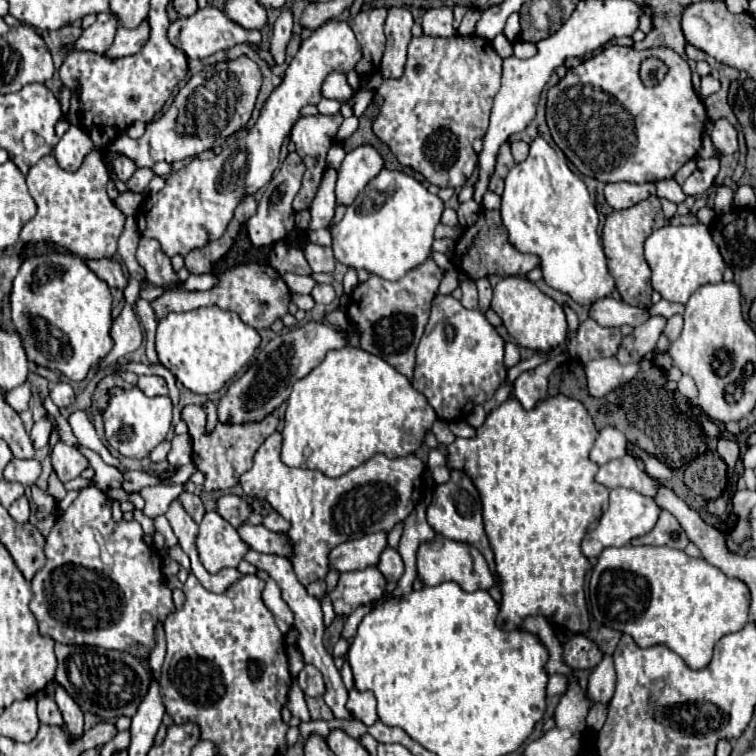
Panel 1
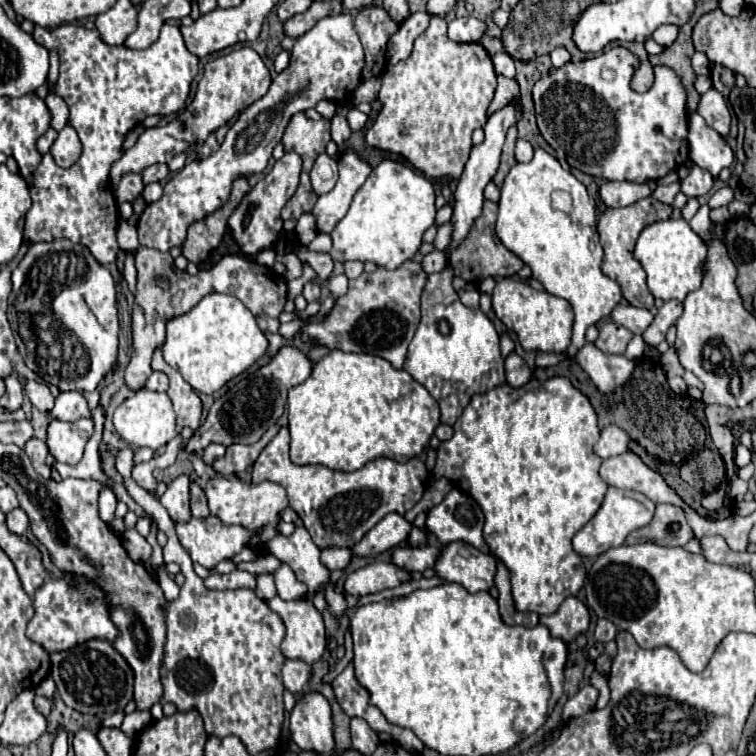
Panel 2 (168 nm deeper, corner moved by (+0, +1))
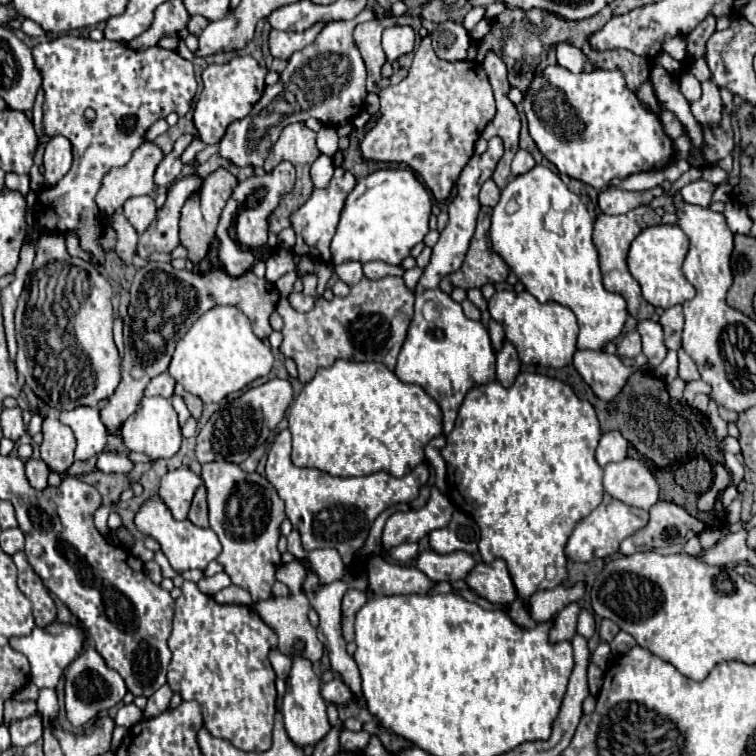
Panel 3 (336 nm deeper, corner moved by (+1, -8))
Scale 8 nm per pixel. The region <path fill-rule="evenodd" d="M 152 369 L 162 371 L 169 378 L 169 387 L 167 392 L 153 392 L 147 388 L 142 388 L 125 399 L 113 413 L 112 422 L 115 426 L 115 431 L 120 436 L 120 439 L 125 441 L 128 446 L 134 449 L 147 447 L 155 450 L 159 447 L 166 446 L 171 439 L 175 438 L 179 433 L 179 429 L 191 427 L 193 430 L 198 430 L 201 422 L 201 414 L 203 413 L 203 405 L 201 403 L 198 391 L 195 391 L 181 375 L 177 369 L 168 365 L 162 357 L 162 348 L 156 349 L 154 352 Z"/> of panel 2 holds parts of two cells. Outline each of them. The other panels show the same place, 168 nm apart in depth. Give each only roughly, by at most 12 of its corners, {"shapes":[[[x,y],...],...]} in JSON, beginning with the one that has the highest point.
{"shapes":[[[162,348],[154,352],[151,367],[167,374],[167,395],[175,410],[177,428],[202,424],[202,400],[167,364]],[[142,388],[115,409],[120,439],[154,452],[179,433],[167,392]]]}

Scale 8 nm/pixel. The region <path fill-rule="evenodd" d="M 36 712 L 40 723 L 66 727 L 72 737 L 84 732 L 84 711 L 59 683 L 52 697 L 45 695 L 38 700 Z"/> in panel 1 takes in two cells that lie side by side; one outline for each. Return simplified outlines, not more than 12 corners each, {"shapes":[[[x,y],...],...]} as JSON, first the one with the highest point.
{"shapes":[[[57,683],[52,697],[72,737],[84,732],[84,711]],[[53,697],[39,699],[40,723],[64,727],[63,716]]]}

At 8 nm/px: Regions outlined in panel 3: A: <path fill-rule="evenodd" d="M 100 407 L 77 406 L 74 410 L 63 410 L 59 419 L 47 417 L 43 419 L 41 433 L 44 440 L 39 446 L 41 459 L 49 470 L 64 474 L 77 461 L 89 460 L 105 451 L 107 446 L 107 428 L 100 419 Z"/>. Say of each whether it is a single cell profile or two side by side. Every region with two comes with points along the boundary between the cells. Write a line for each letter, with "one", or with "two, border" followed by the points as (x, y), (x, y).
A: two, border (59, 419), (73, 433), (76, 443), (74, 449), (75, 459)

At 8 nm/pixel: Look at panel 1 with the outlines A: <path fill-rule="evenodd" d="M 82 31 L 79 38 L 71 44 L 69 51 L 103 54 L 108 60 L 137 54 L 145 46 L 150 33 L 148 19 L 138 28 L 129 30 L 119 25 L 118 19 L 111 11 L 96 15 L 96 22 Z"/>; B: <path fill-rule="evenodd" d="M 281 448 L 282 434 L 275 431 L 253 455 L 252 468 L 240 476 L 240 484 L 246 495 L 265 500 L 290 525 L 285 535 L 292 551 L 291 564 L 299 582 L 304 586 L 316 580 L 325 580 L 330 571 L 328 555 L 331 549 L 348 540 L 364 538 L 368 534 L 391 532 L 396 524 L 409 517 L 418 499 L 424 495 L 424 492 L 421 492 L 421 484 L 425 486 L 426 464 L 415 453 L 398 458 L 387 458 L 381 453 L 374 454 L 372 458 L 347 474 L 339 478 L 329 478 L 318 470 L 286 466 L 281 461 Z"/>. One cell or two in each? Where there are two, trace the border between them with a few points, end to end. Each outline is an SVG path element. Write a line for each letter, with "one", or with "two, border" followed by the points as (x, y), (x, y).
A: two, border (120, 25), (116, 28), (113, 39), (103, 54)
B: one

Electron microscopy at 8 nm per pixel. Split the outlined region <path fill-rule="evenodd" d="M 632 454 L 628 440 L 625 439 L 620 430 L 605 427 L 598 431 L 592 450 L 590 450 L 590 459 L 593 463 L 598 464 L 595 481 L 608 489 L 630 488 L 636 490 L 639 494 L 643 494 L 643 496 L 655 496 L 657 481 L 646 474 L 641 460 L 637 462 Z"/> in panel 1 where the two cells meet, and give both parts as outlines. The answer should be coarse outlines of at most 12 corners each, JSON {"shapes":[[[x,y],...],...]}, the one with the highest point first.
{"shapes":[[[605,427],[590,450],[601,466],[630,452],[628,440],[613,427]],[[629,452],[598,466],[595,481],[655,496],[657,481]]]}

